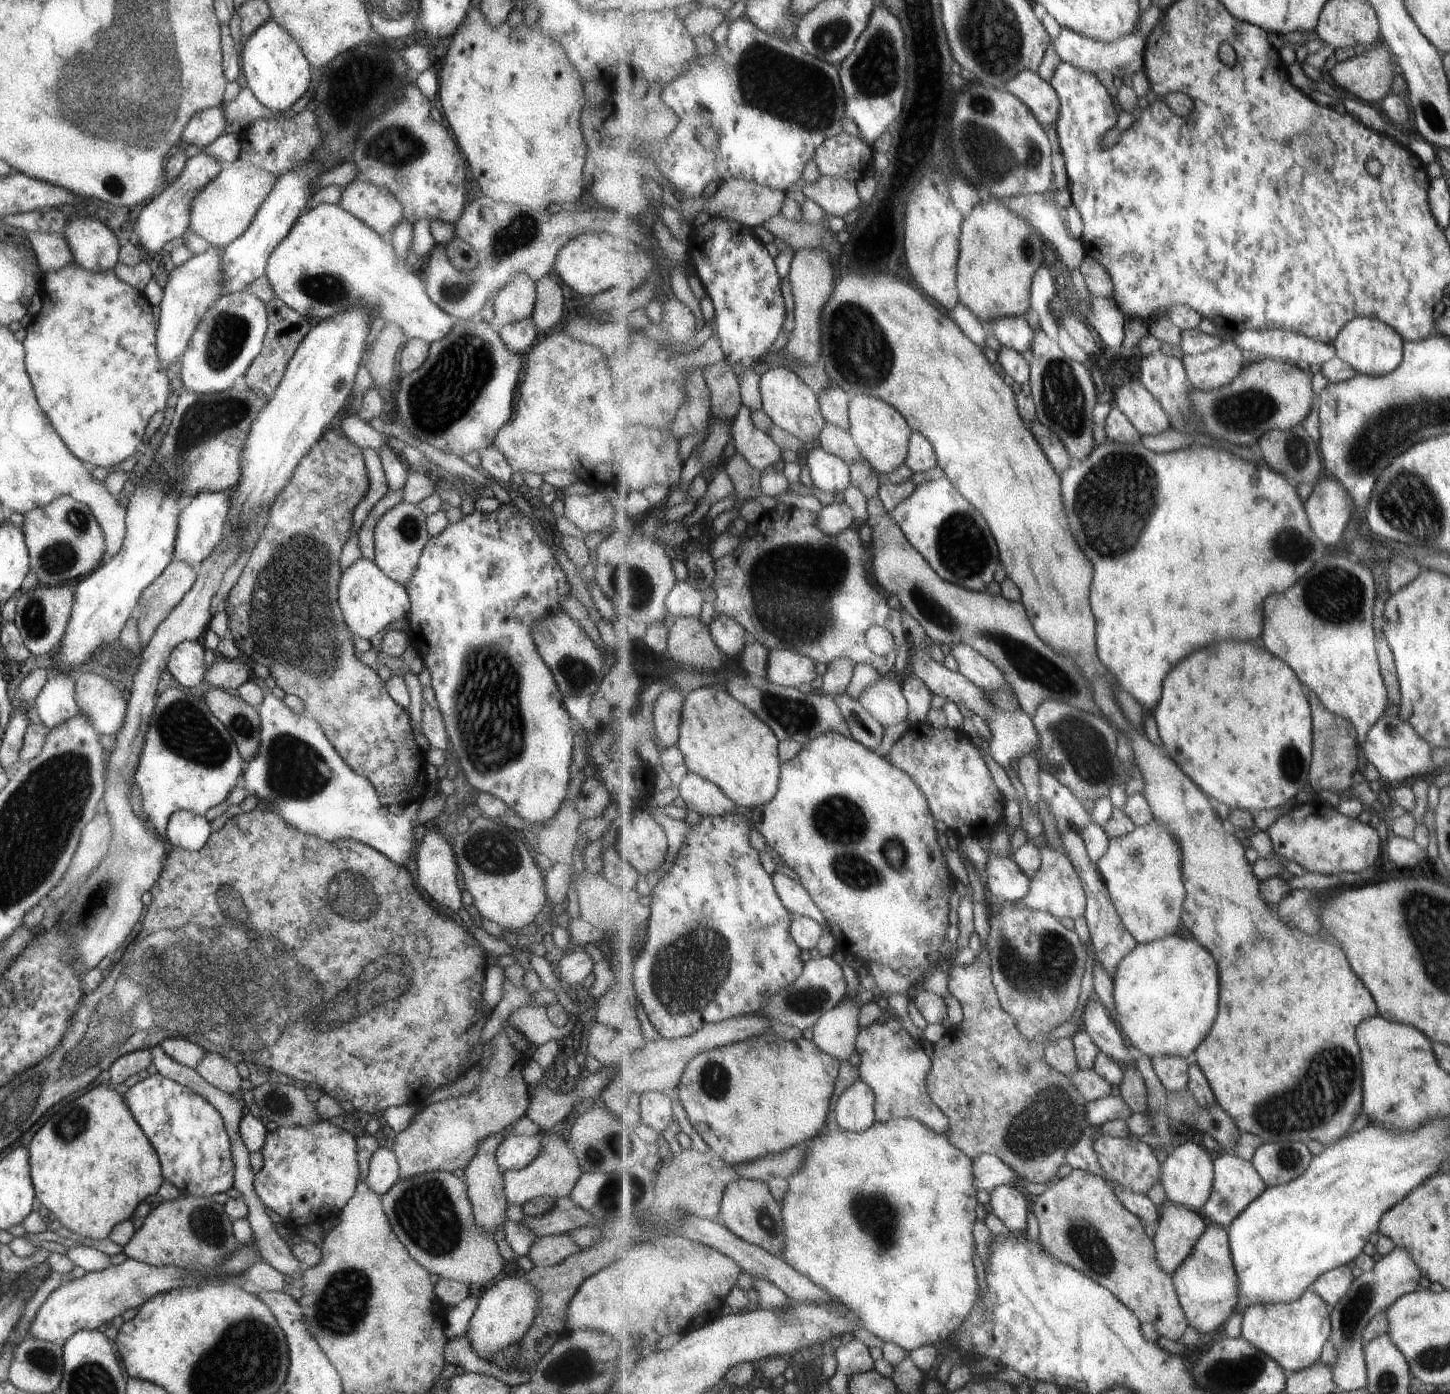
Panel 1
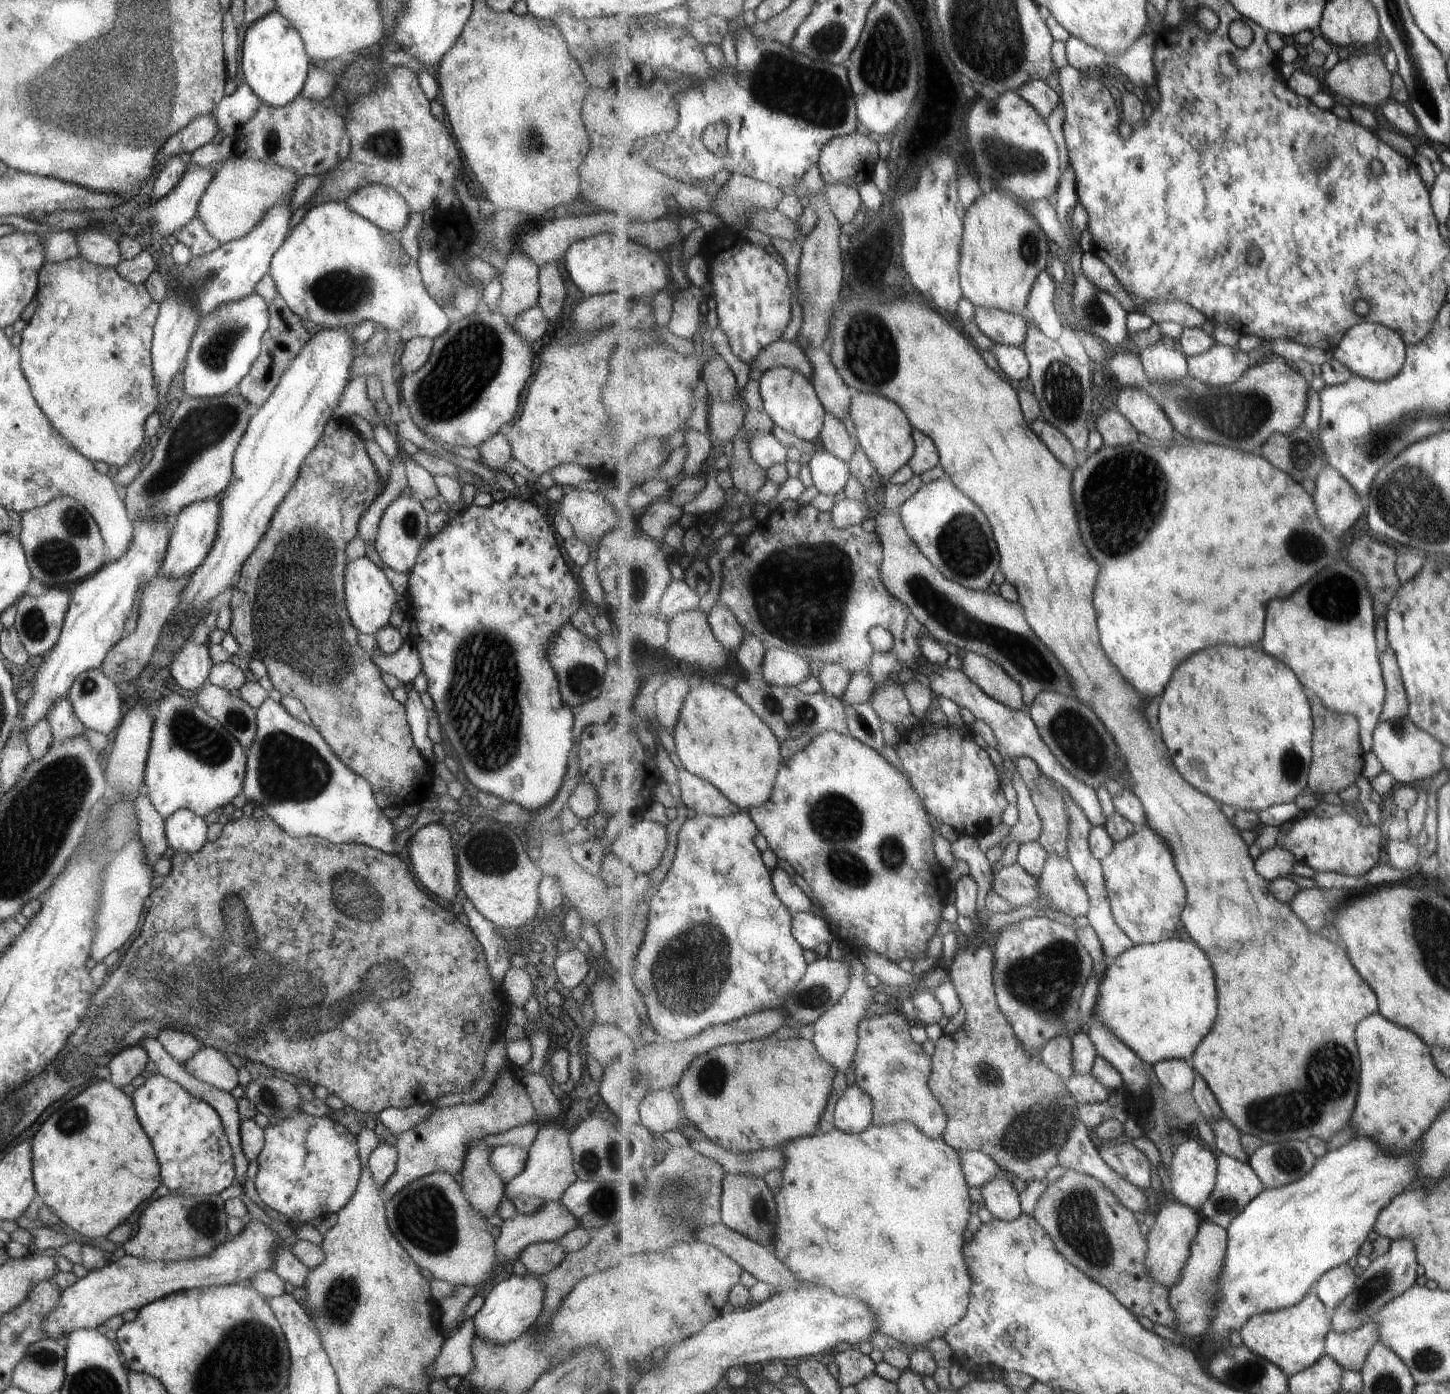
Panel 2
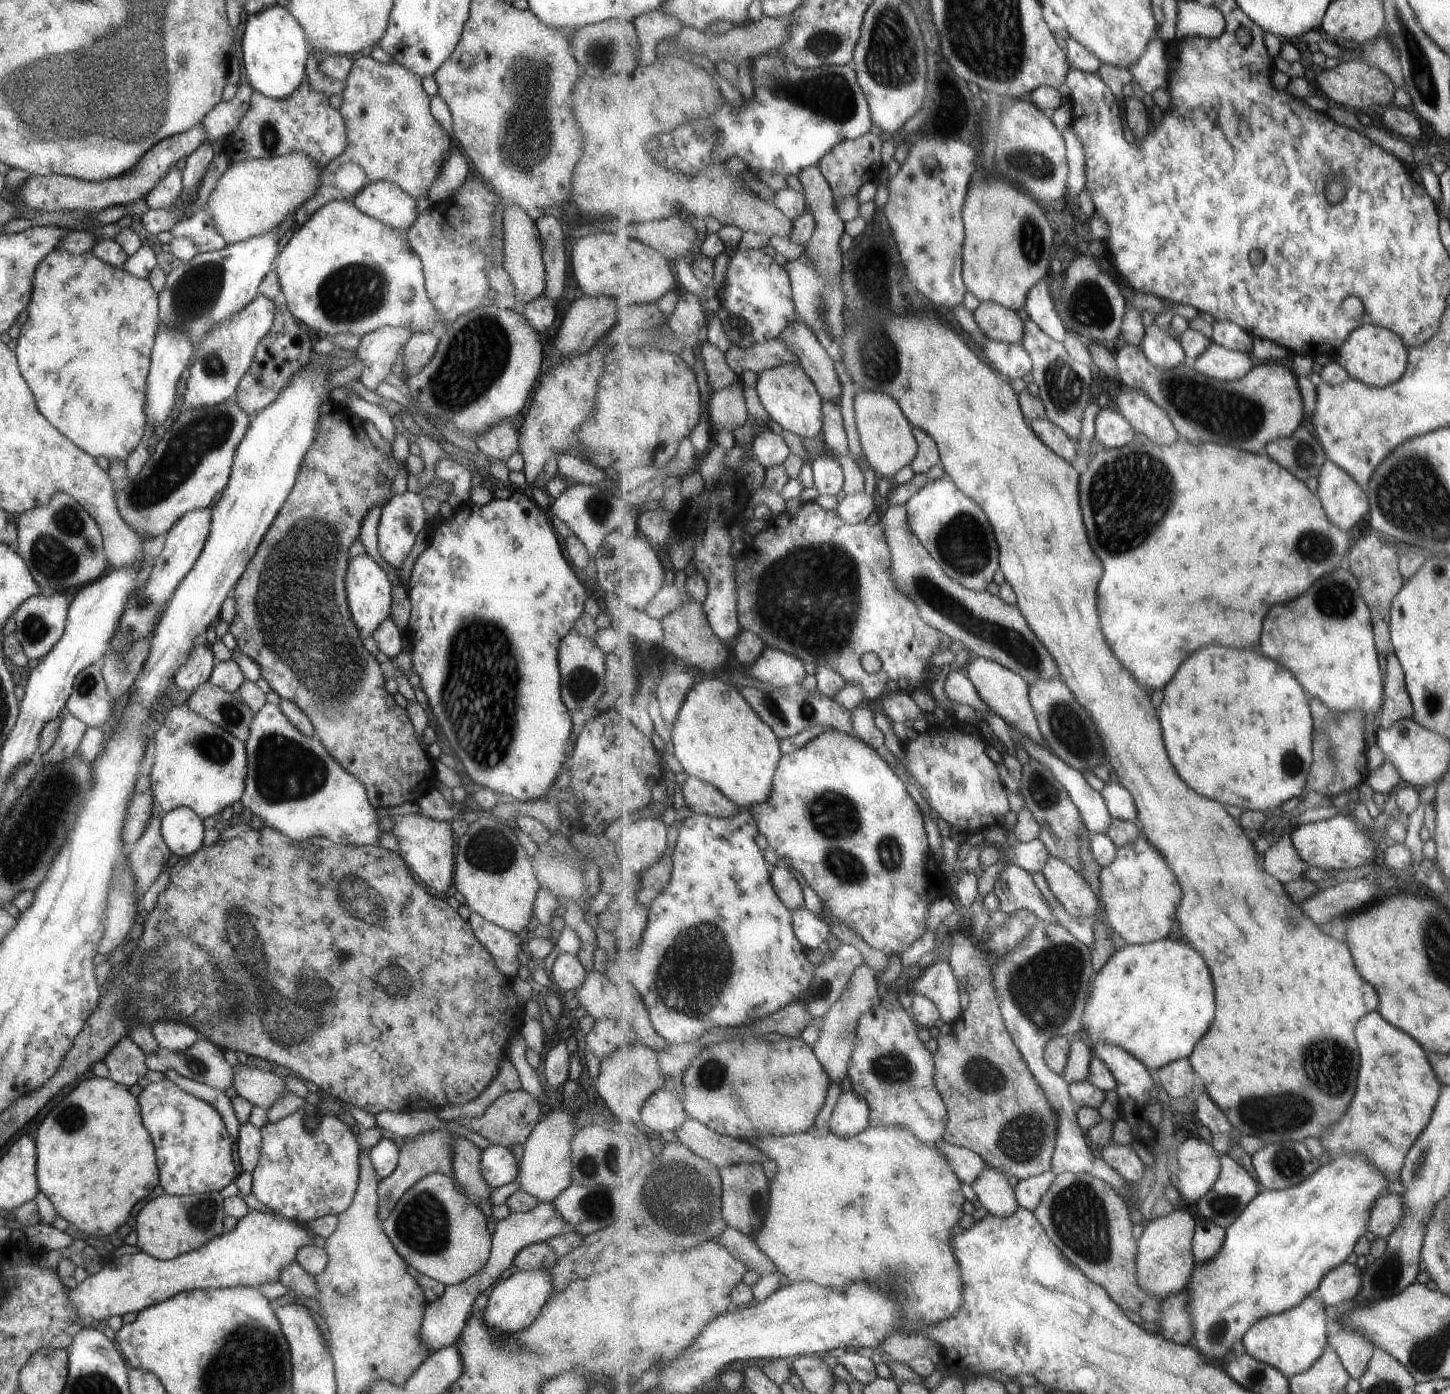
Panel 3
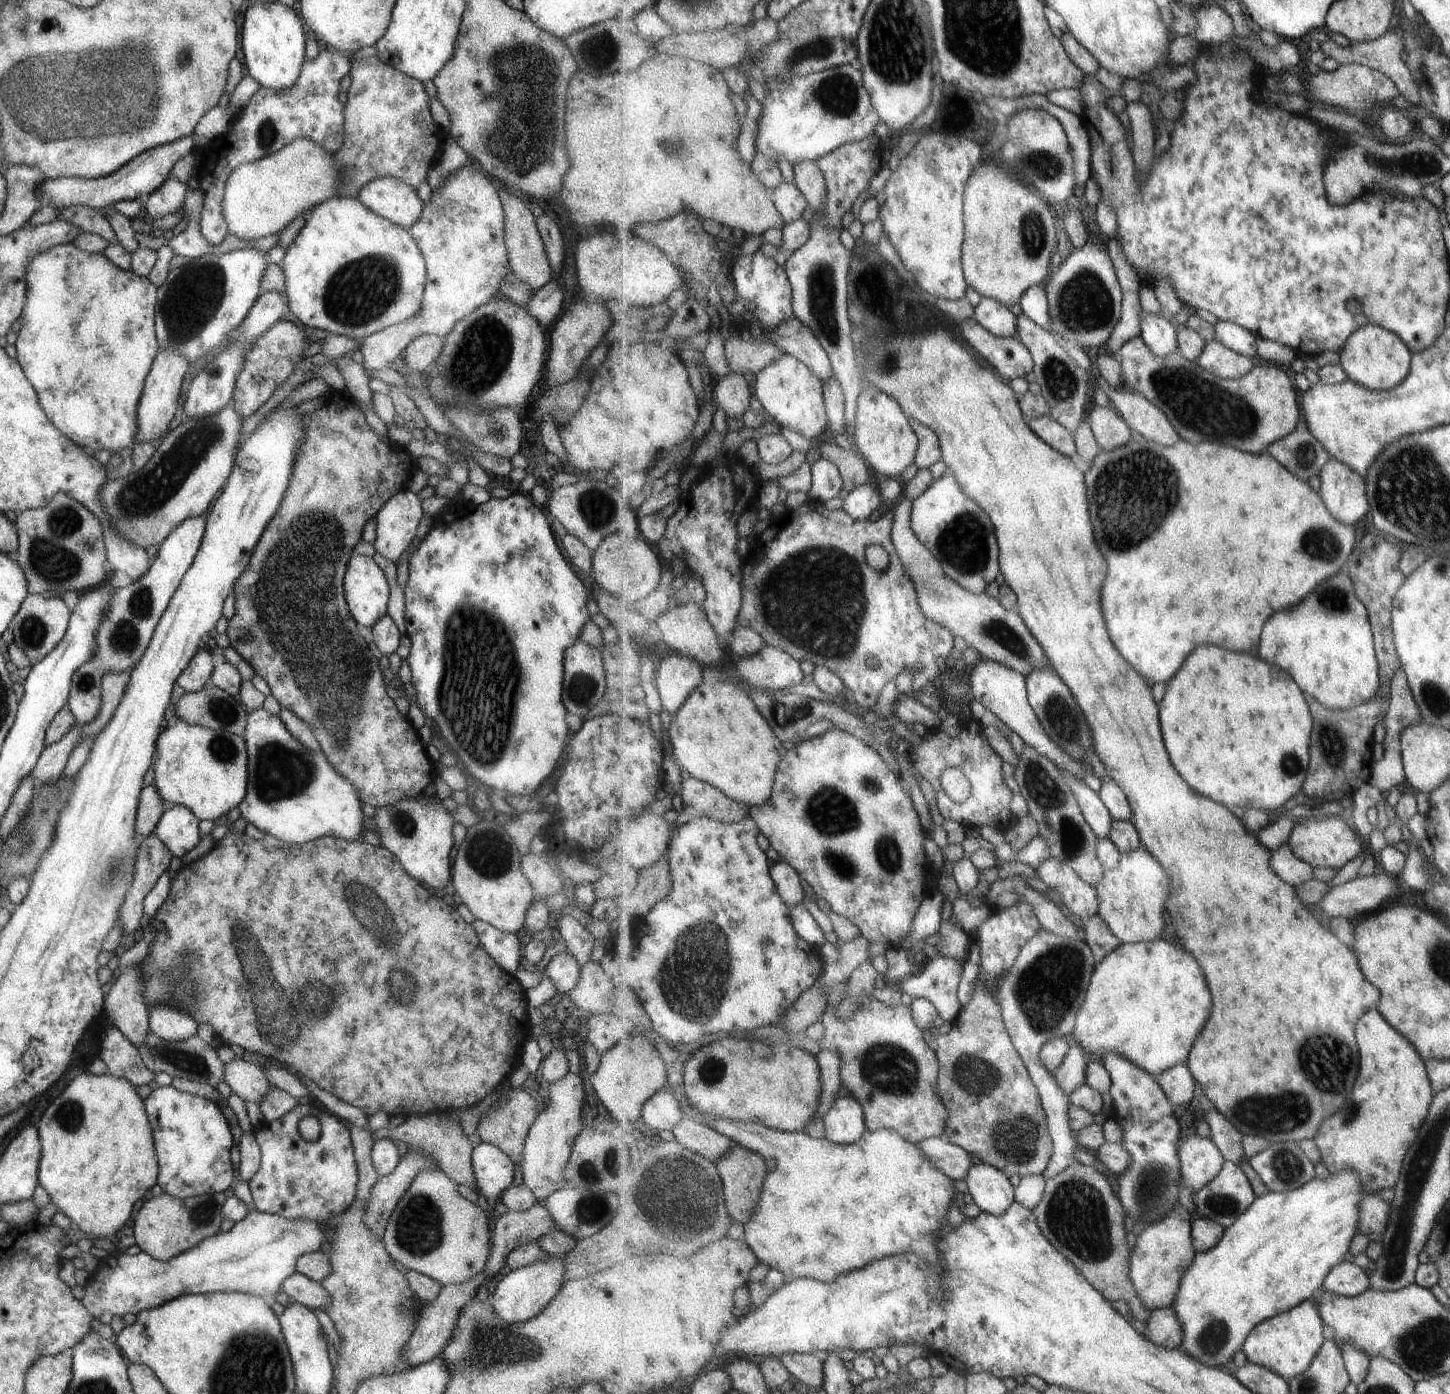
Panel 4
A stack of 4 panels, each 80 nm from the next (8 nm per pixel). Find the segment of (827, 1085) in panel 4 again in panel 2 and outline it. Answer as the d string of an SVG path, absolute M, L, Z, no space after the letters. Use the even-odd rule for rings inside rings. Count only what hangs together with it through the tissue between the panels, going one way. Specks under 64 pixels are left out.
M860 958L853 962L853 968L855 968L853 978L845 996L833 1008L827 1010L815 1024L812 1024L814 1030L812 1041L816 1044L820 1055L836 1069L837 1074L847 1072L851 1068L858 1049L858 1026L875 1002L873 987L869 987L865 980L869 974L868 968Z

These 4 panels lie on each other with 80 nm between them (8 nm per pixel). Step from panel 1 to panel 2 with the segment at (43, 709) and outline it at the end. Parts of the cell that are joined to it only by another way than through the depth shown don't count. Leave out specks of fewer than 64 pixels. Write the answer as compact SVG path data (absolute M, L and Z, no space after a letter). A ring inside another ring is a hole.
M67 696L61 697L52 703L45 719L50 724L52 742L55 745L61 741L78 737L85 729L81 721L74 715Z

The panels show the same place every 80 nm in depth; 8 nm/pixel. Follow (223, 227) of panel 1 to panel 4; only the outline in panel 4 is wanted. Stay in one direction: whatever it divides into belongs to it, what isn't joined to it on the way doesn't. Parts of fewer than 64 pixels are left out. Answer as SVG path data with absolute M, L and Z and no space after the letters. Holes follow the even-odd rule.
M305 137L260 159L241 163L225 179L221 206L228 232L243 239L257 239L281 231L301 213L335 196L340 172L333 154Z

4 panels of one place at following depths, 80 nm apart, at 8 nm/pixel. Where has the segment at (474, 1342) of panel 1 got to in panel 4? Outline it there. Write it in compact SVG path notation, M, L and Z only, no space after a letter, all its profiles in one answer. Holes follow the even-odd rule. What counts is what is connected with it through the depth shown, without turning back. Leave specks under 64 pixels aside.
M549 1257L547 1260L516 1268L507 1275L500 1274L499 1282L489 1300L494 1313L507 1323L520 1323L537 1316L545 1305L559 1292L564 1280L563 1257Z

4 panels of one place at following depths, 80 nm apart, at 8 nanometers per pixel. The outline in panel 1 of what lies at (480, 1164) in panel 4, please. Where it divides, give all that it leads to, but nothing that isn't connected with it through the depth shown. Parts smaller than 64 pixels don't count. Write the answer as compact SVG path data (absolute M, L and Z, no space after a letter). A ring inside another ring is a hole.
M541 1132L530 1137L524 1135L505 1137L495 1151L495 1160L501 1172L519 1170L529 1164L541 1148L540 1136Z

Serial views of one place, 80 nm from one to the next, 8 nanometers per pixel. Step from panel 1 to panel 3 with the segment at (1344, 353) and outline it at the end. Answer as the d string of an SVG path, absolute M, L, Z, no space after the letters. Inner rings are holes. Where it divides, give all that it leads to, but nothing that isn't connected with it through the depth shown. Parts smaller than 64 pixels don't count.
M1373 323L1362 324L1349 335L1335 360L1349 371L1353 379L1363 381L1369 386L1383 388L1401 380L1408 370L1408 347L1396 332Z

